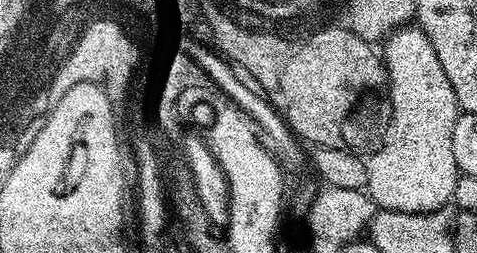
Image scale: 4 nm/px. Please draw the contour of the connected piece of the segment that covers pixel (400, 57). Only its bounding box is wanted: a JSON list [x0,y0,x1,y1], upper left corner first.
[365,26,459,215]

